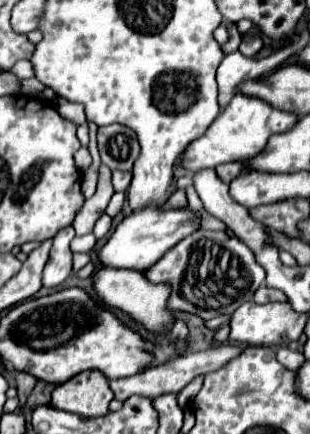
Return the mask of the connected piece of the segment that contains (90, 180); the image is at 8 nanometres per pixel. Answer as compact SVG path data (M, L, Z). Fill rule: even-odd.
M88 122L89 126L89 136L90 136L90 146L88 146L89 152L92 156L92 164L84 172L83 180L81 182L82 191L86 191L88 195L94 191L97 187L98 181L98 168L101 164L101 159L99 151L97 148L97 129L98 126L93 122Z

